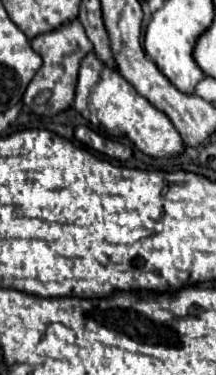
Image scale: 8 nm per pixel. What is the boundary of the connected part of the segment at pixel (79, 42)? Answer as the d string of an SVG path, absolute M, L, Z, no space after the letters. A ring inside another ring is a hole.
M71 19L65 25L61 25L59 29L49 31L49 33L41 33L35 39L31 39L31 47L35 49L35 53L41 55L43 65L35 73L35 77L31 79L31 83L29 83L29 87L27 87L25 95L23 95L23 101L31 107L33 113L37 113L37 115L49 115L51 117L57 111L63 111L63 109L67 109L73 103L79 61L83 59L83 55L87 55L89 51L93 51L93 43L89 41L89 37L87 37L83 25L81 25L81 21L79 19ZM45 89L51 91L51 97L49 97L49 101L45 105L37 105L35 97L41 91L45 91Z

